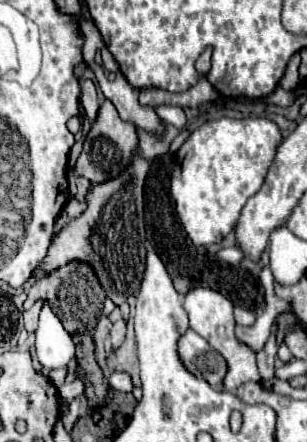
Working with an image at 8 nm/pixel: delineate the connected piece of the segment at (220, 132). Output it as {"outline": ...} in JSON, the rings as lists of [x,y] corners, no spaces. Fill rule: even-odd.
{"outline":[[[218,118],[202,124],[190,134],[182,148],[174,154],[174,170],[170,176],[170,194],[176,202],[178,218],[188,232],[190,240],[198,246],[220,244],[236,226],[240,210],[252,194],[256,194],[266,178],[268,166],[274,160],[276,146],[280,144],[280,128],[266,118]]]}

